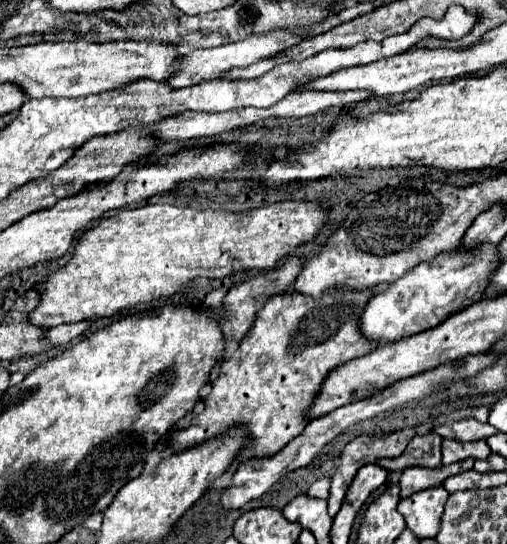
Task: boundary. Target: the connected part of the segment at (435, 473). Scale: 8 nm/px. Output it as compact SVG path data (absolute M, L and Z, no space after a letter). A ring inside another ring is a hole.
M450 464L450 466L438 466L438 468L406 468L400 478L400 496L408 498L410 494L416 494L420 490L440 486L448 476L454 476L460 472L460 464Z

